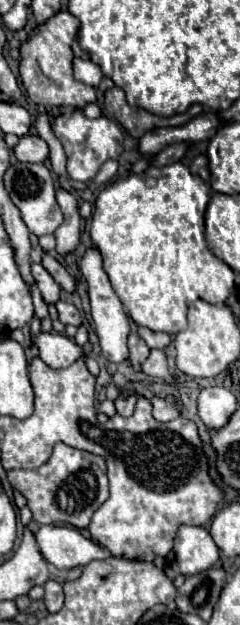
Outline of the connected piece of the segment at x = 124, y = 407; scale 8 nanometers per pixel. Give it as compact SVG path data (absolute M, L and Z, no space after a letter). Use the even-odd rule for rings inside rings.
M137 392L127 394L127 398L117 398L117 400L115 400L117 414L121 414L121 416L131 416L131 414L135 412L137 400L139 400L139 394L137 394Z

